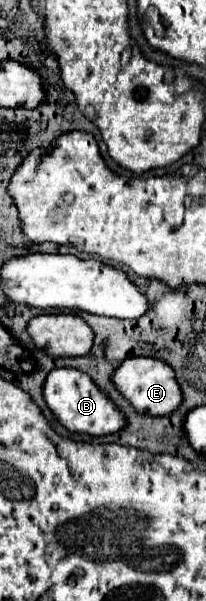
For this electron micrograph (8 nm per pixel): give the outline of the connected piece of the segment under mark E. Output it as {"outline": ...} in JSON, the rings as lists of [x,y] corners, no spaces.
{"outline":[[[127,358],[113,374],[113,382],[117,390],[135,406],[137,412],[141,414],[151,414],[151,416],[165,416],[175,412],[181,402],[183,394],[179,388],[179,382],[175,378],[175,370],[161,358]]]}

